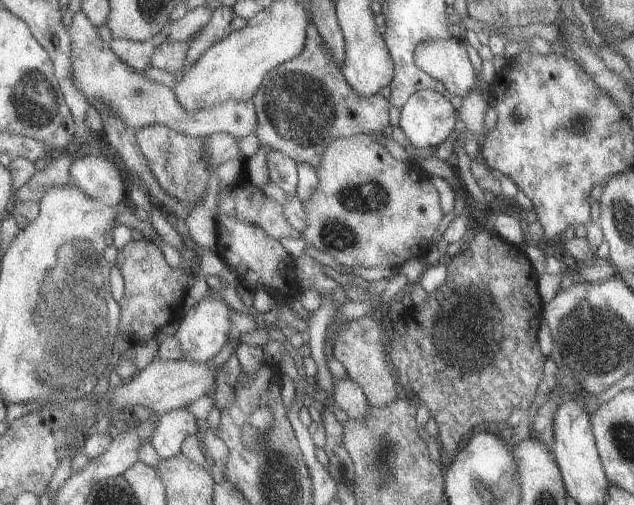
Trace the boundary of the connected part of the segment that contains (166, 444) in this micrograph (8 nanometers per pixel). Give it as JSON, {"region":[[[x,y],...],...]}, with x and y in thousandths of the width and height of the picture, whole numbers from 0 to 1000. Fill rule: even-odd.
{"region":[[[289,806],[252,824],[249,848],[240,855],[233,875],[252,899],[252,907],[262,913],[284,899],[297,863],[312,861],[312,851],[312,828]]]}

